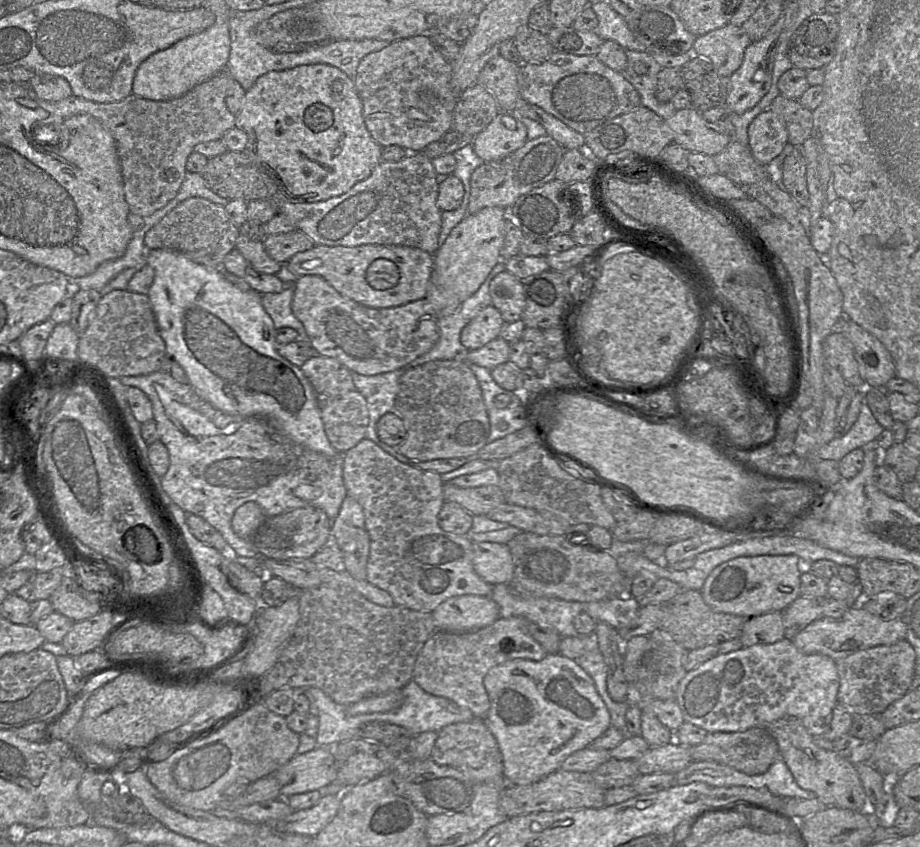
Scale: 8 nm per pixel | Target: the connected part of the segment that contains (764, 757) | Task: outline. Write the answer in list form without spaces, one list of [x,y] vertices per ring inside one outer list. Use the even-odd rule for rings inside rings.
[[[753,727],[743,732],[708,733],[702,743],[691,748],[693,761],[716,761],[747,775],[765,773],[777,758],[779,748],[766,728]]]

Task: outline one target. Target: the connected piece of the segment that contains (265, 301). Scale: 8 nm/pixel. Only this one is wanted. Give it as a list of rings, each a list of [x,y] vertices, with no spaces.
[[[285,287],[279,293],[261,295],[261,303],[273,320],[276,329],[290,327],[297,331],[298,339],[310,343],[309,336],[301,321],[292,312],[294,289]]]

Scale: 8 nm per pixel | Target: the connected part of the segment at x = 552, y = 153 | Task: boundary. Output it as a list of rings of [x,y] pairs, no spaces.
[[[544,135],[526,143],[501,161],[485,162],[476,168],[470,178],[468,214],[486,207],[509,209],[519,197],[555,179],[565,149],[552,137]]]

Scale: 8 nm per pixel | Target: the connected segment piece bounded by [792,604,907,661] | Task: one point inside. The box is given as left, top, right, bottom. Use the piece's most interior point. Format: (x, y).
(858, 629)

